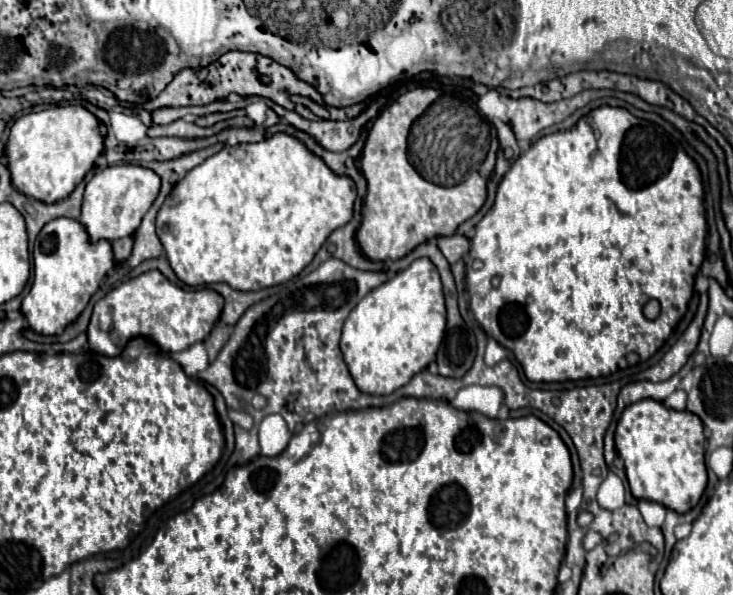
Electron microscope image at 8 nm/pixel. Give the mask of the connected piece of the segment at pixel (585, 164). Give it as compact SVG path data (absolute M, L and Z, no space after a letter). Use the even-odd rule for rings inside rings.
M599 107L591 111L587 117L579 119L579 123L565 133L551 133L541 137L529 151L521 153L519 159L511 165L497 187L497 197L489 213L477 223L475 237L471 239L469 259L483 261L483 269L465 271L465 283L469 291L469 307L483 327L483 331L493 337L499 345L513 351L517 361L523 365L523 371L529 381L571 381L571 379L587 379L611 375L617 369L627 369L631 365L647 361L673 333L675 325L687 311L687 303L693 295L695 273L703 263L705 253L705 209L703 209L703 183L701 173L693 159L683 149L683 135L669 123L665 127L653 125L649 121L633 117L625 109L617 107ZM493 277L499 277L499 287L493 287ZM649 299L657 299L661 303L661 313L657 319L649 321L643 315L643 307Z

